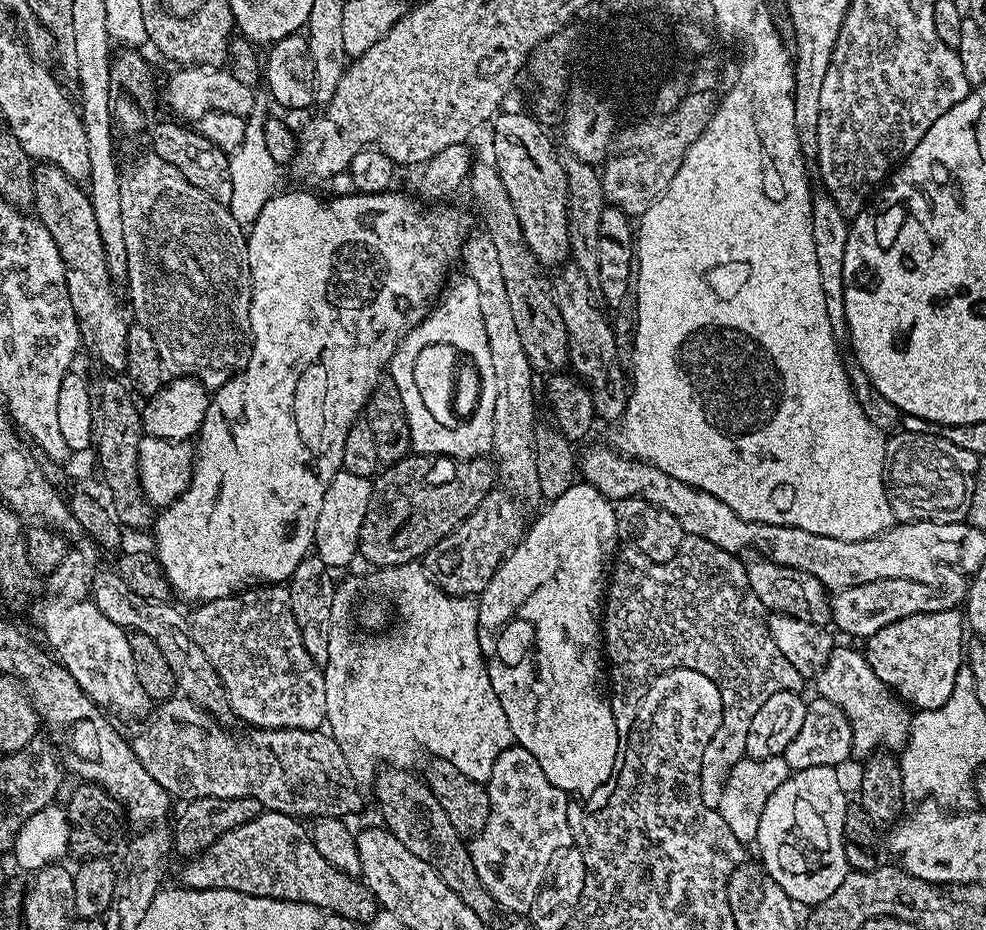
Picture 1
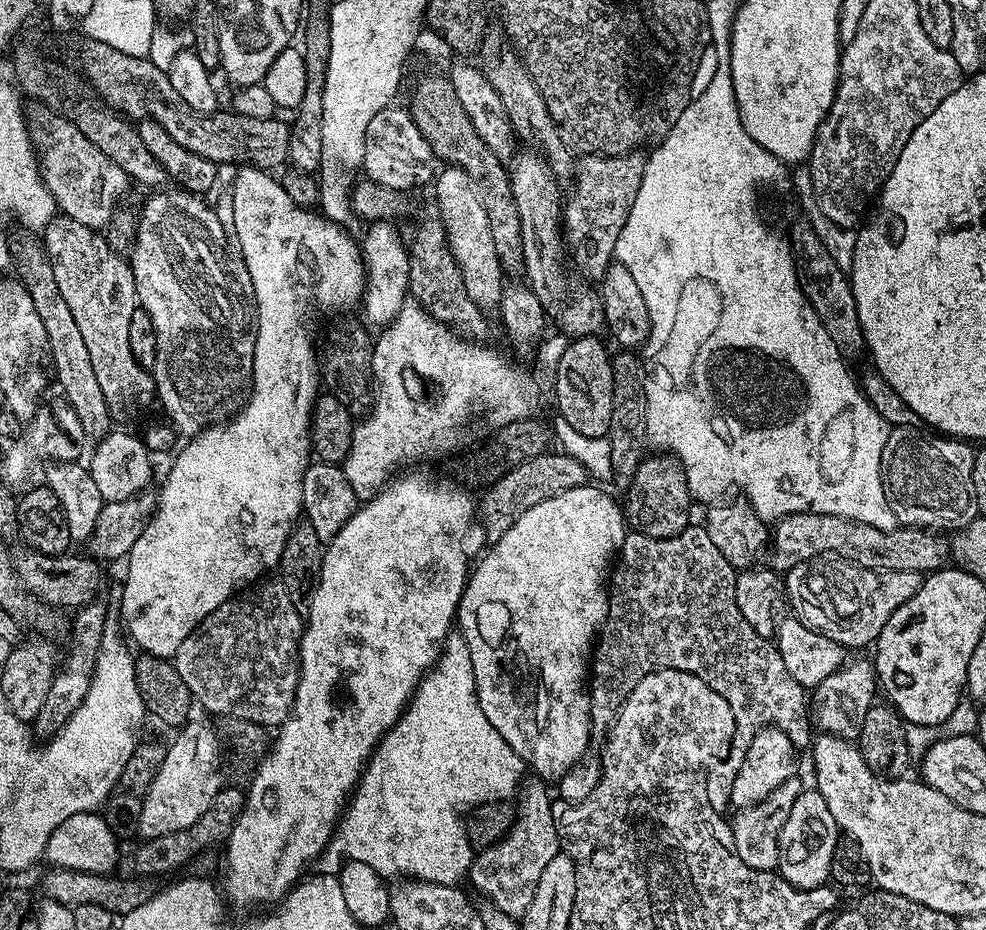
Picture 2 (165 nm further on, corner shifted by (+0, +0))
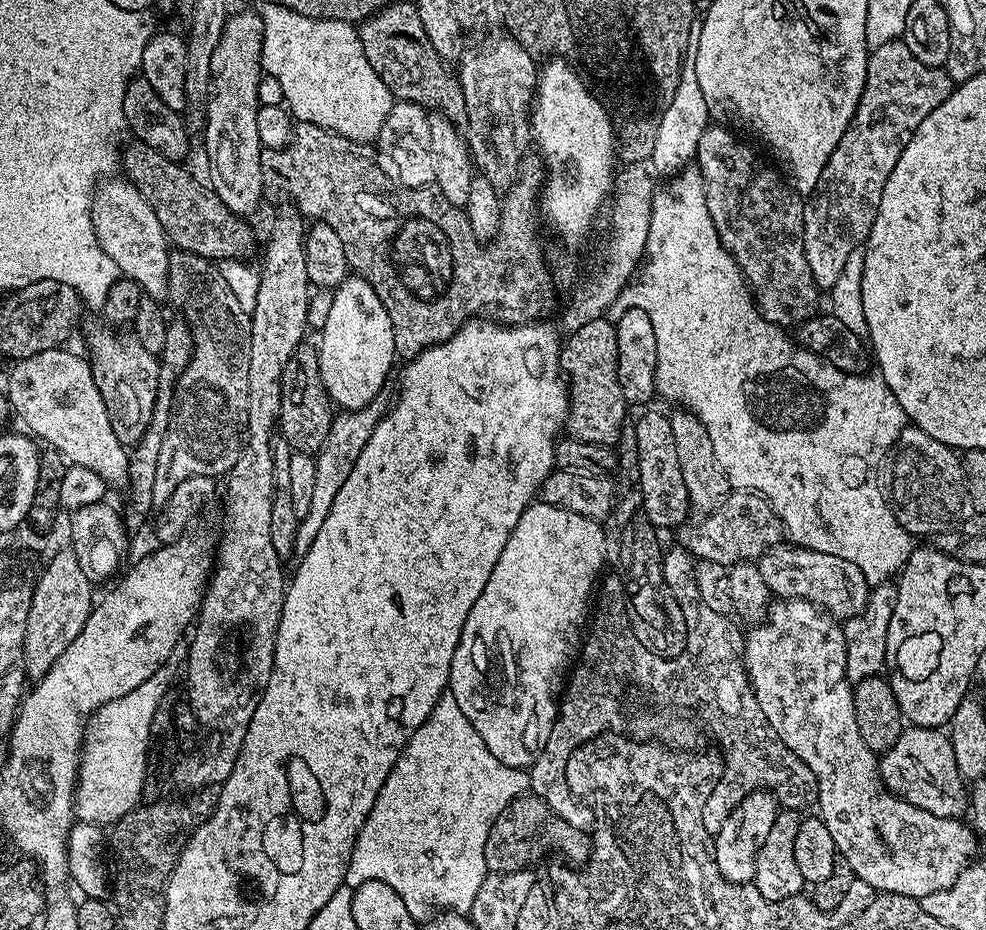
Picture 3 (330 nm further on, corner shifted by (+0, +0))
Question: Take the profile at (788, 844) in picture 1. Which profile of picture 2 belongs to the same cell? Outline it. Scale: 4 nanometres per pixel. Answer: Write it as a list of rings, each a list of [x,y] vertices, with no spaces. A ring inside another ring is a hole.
[[[815,790],[801,791],[798,802],[790,806],[790,818],[786,818],[780,831],[779,875],[789,880],[795,888],[807,890],[827,885],[832,874],[834,850],[841,836],[826,798]]]

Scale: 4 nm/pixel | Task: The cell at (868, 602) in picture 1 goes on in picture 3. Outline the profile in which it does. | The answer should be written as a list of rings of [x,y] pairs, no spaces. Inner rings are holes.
[[[781,542],[760,557],[758,567],[773,597],[780,600],[809,600],[837,621],[854,619],[868,605],[870,586],[866,578],[853,564],[834,554],[822,554],[812,548]]]

